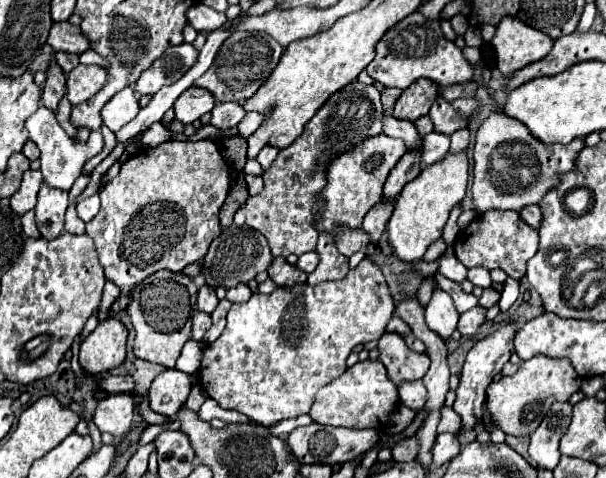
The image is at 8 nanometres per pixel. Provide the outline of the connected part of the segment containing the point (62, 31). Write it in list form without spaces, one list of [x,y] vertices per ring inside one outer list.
[[[55,22],[53,28],[51,28],[51,32],[49,32],[47,44],[55,52],[63,50],[63,52],[73,52],[73,54],[83,54],[83,52],[91,50],[91,44],[83,36],[81,28],[73,26],[69,22]]]

